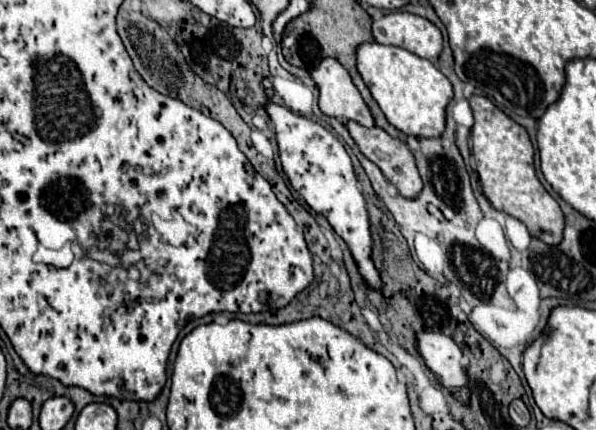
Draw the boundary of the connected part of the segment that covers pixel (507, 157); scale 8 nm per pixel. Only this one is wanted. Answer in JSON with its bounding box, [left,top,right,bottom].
[470,96,564,246]

